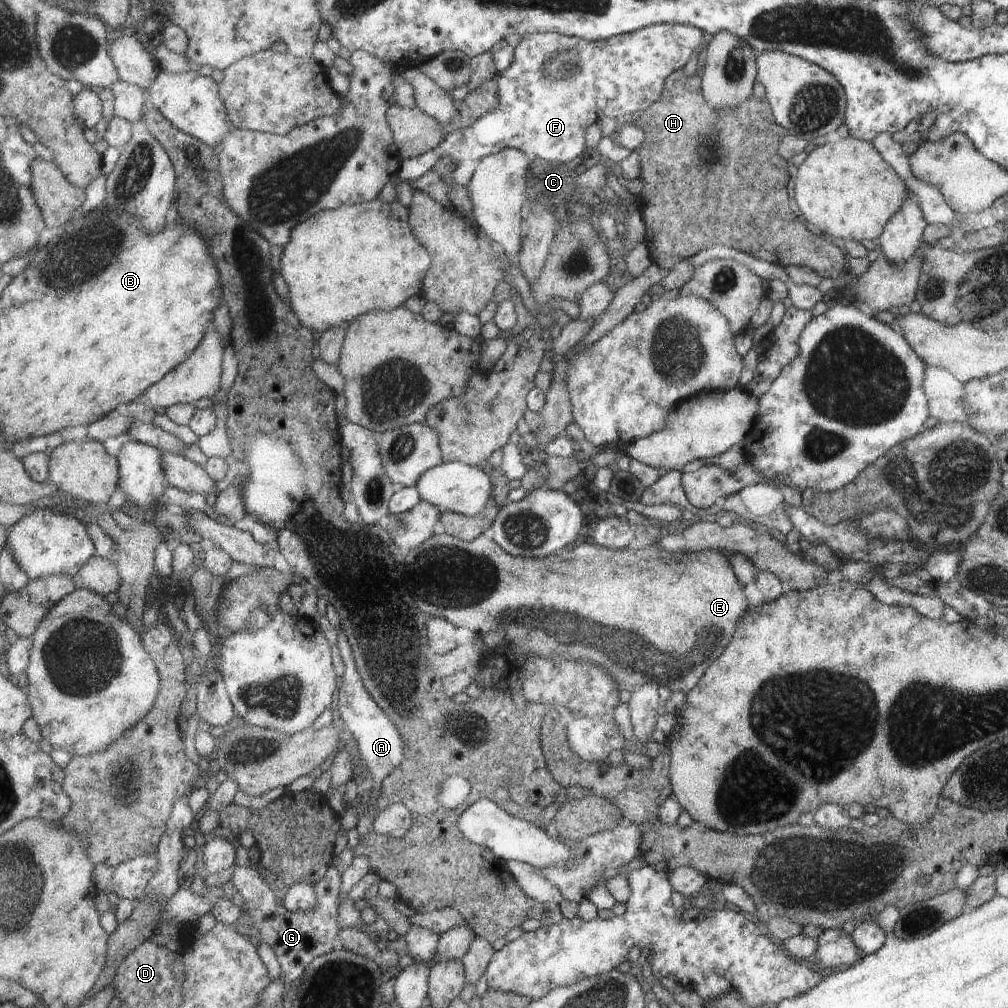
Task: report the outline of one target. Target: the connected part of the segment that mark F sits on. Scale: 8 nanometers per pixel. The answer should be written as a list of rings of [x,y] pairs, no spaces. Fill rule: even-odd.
[[[659,23],[647,28],[636,30],[629,34],[612,36],[604,41],[588,41],[579,37],[562,35],[559,33],[537,33],[522,36],[520,43],[514,48],[511,66],[497,76],[498,93],[500,98],[497,110],[486,114],[467,128],[449,128],[443,142],[415,158],[402,160],[401,170],[397,172],[398,180],[413,181],[434,166],[439,160],[453,163],[467,162],[467,160],[481,160],[500,153],[505,149],[519,149],[531,157],[549,162],[571,162],[585,156],[587,148],[587,129],[598,123],[601,118],[627,118],[631,114],[646,111],[652,104],[659,101],[664,93],[664,84],[673,73],[685,68],[695,52],[702,52],[707,48],[712,36],[705,36],[704,31],[697,27],[683,23]],[[559,52],[569,52],[569,56],[577,54],[577,68],[579,70],[571,76],[557,79],[549,74],[546,60]]]

